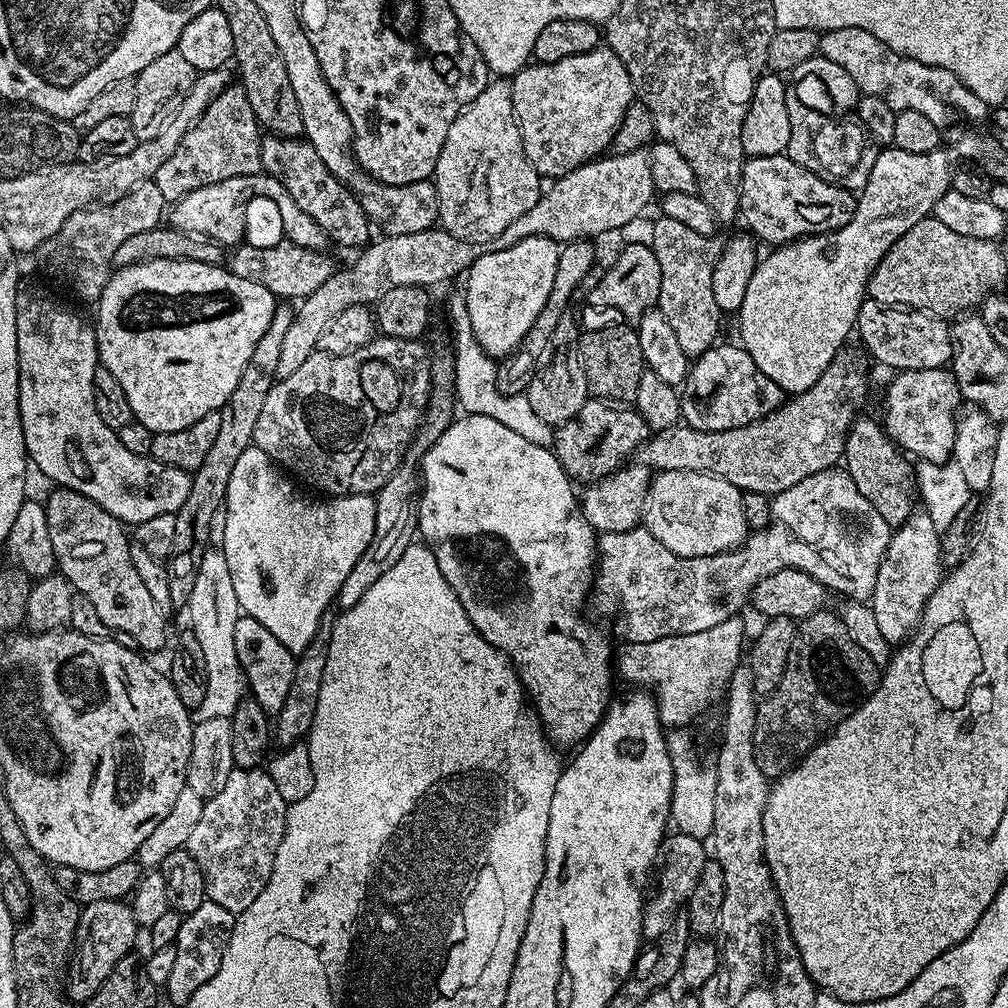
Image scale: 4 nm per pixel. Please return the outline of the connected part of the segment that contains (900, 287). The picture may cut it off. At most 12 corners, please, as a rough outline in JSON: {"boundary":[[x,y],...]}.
{"boundary":[[918,221],[867,295],[949,318],[1004,276],[999,243]]}

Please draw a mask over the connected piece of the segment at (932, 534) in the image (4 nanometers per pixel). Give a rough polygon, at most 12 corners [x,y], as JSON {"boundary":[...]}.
{"boundary":[[926,514],[893,533],[870,597],[892,646],[942,579]]}

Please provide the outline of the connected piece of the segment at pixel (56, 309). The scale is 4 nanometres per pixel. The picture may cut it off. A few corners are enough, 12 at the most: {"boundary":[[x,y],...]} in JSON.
{"boundary":[[20,300],[20,421],[51,483],[128,526],[192,477],[94,406],[96,334]]}

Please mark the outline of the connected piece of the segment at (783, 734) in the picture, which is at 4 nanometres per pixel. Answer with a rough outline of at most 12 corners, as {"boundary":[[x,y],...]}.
{"boundary":[[841,617],[799,621],[756,705],[769,778],[838,727],[881,669]]}

